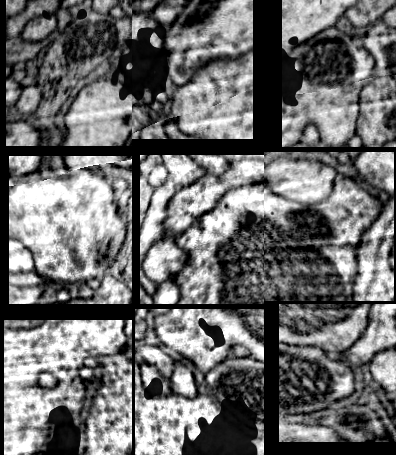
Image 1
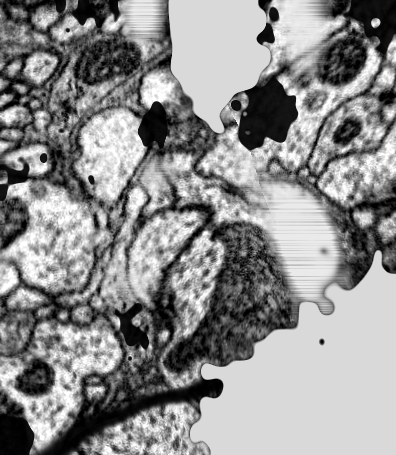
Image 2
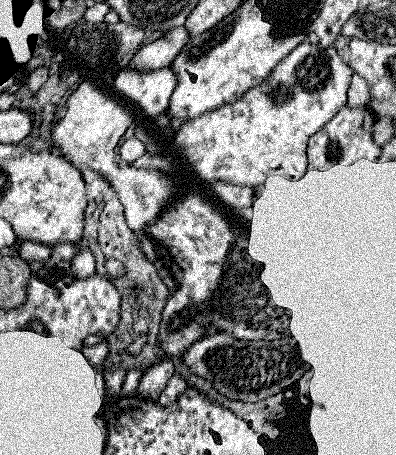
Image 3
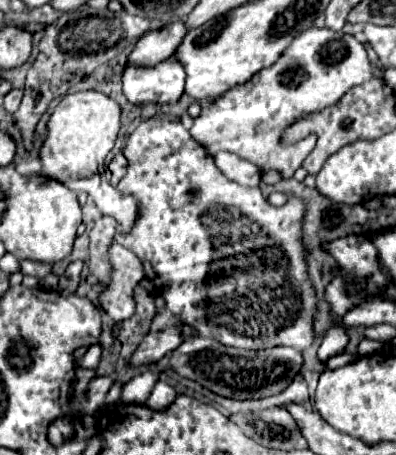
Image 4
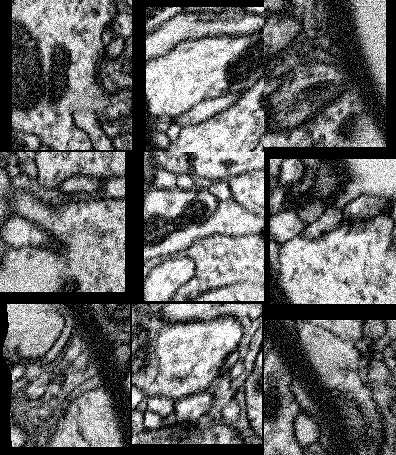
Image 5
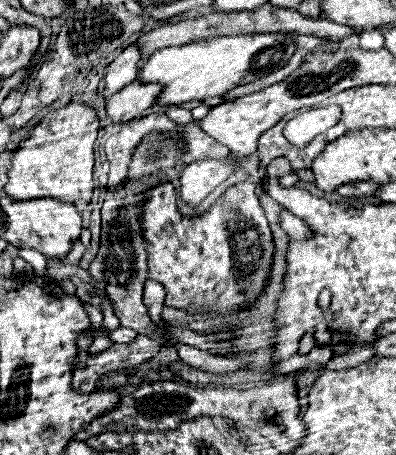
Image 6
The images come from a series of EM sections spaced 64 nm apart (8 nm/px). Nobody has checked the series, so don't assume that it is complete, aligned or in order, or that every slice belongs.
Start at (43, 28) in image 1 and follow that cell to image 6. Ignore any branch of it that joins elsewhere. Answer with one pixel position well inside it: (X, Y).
(18, 48)

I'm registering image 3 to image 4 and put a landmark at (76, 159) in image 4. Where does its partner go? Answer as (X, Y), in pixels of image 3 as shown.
(83, 140)

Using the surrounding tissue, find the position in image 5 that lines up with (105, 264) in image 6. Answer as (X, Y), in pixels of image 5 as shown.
(255, 375)

